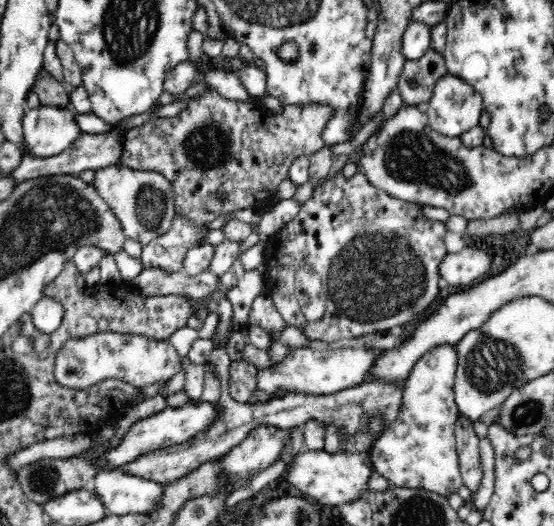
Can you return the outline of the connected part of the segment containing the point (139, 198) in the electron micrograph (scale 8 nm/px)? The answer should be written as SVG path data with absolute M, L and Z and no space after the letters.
M118 163L94 170L92 184L117 215L127 238L144 246L170 230L176 217L175 197L171 181L161 173L130 169Z

